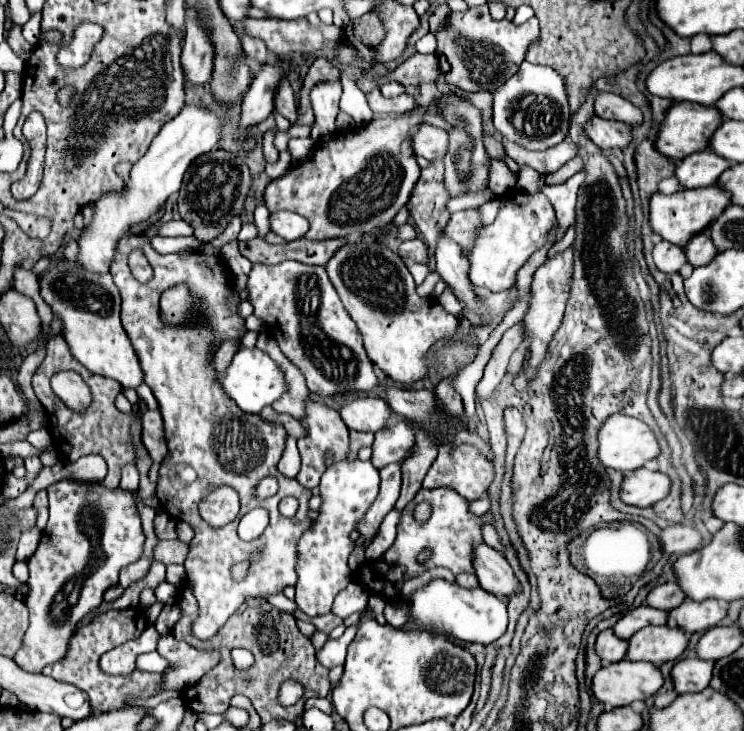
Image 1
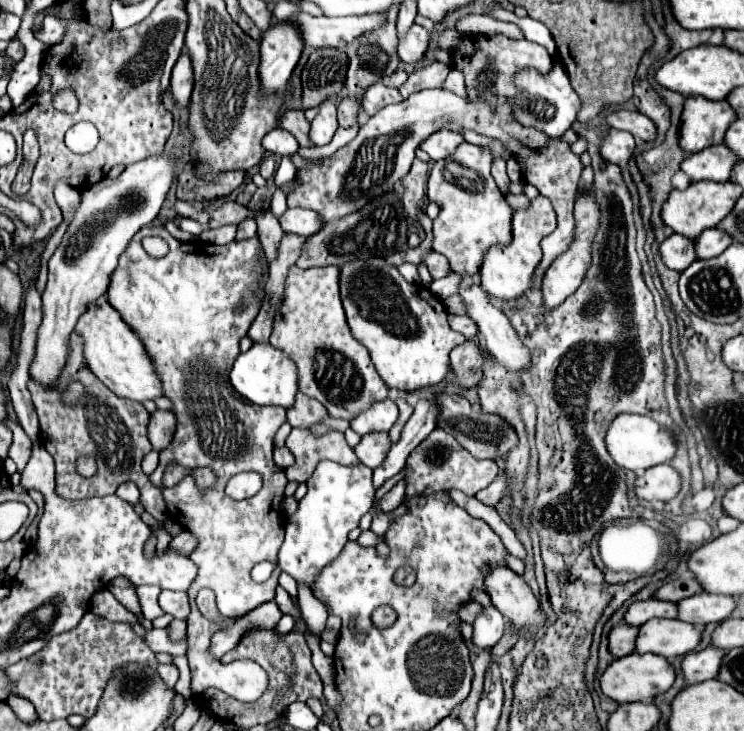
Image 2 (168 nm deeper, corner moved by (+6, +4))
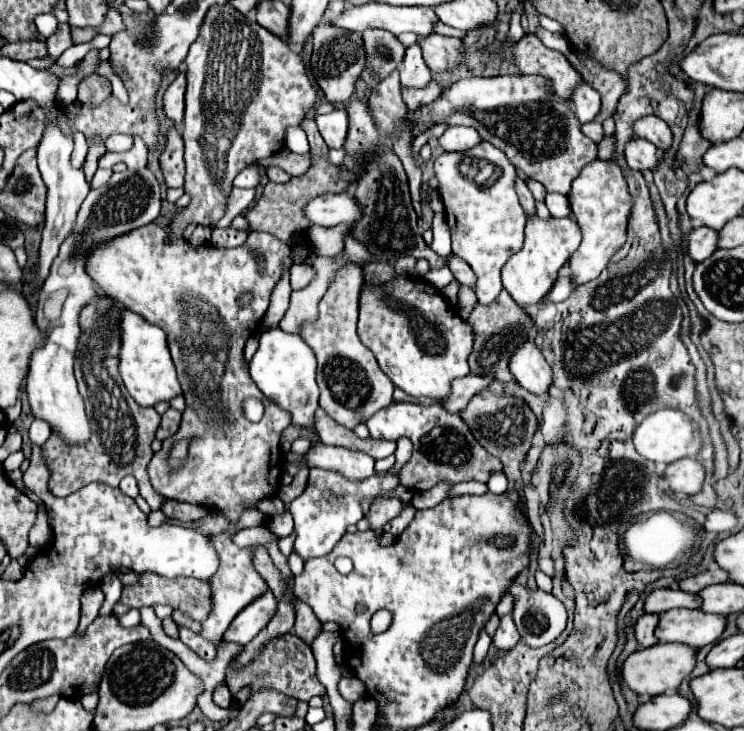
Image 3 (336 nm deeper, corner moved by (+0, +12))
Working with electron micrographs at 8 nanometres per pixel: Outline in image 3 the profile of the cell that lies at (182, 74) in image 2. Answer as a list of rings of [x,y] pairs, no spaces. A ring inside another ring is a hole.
[[[180,72],[176,80],[164,92],[164,114],[180,128],[184,116],[184,92],[186,92],[186,76]]]

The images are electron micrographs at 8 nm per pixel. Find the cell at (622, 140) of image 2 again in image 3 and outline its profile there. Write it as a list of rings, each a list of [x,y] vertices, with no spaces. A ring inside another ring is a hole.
[[[634,138],[626,144],[626,162],[632,170],[654,170],[658,166],[658,148],[642,138]]]

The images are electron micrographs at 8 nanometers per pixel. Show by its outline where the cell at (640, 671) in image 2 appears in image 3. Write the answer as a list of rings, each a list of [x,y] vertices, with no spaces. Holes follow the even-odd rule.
[[[656,644],[650,648],[640,648],[630,654],[622,668],[624,682],[640,696],[658,696],[658,694],[672,694],[678,692],[682,680],[694,670],[696,666],[696,650],[686,644]]]

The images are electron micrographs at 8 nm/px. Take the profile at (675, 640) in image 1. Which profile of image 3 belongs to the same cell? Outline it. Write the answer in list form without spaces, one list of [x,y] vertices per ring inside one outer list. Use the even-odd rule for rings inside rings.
[[[668,610],[660,614],[656,636],[660,642],[682,642],[692,648],[716,644],[726,630],[726,618],[702,610]]]

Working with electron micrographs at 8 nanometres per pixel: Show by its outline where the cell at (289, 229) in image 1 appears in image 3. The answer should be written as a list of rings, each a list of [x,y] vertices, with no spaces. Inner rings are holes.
[[[348,192],[342,194],[322,194],[304,208],[312,224],[318,226],[338,226],[338,224],[356,224],[360,220],[360,204]]]

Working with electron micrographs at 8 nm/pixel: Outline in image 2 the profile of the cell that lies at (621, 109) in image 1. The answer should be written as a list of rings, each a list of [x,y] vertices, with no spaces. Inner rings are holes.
[[[610,108],[606,112],[606,122],[612,128],[628,130],[630,134],[634,134],[640,140],[654,140],[654,136],[656,136],[654,122],[648,116],[640,114],[638,110],[624,110],[624,108],[614,110],[614,108]]]

